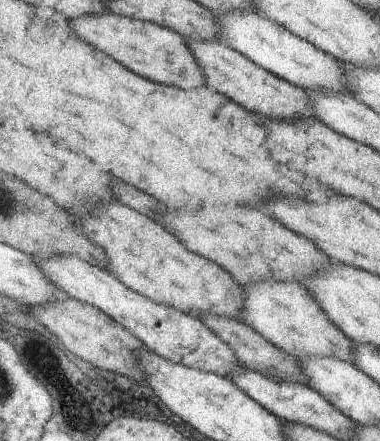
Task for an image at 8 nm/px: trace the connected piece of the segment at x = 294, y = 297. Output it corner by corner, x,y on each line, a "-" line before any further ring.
268,280
263,282
251,282
244,286
245,288
245,308
241,312
243,322
255,332
261,332
267,340
271,340
279,348
284,349
294,358
306,359
317,358
317,356
333,357
345,362
353,362
353,348
356,346
354,342
333,320
329,320
329,314
325,312
325,308
321,306
321,302
313,296
313,292
309,292
304,284
296,282
279,282
279,280

